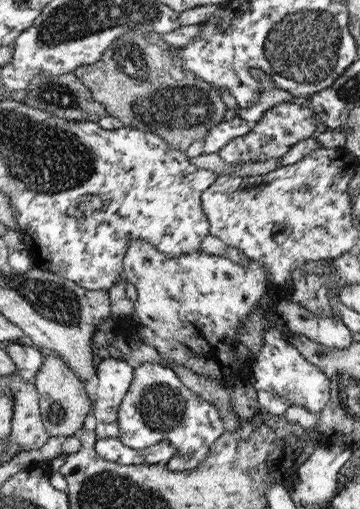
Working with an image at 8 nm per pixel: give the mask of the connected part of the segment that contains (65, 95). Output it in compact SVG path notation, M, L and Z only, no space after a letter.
M74 72L60 74L60 76L44 73L33 74L32 80L28 82L25 90L24 103L28 107L42 109L42 111L46 111L54 117L62 117L62 119L68 119L68 121L97 122L108 115L106 107L94 101L90 89L84 85L84 82Z

